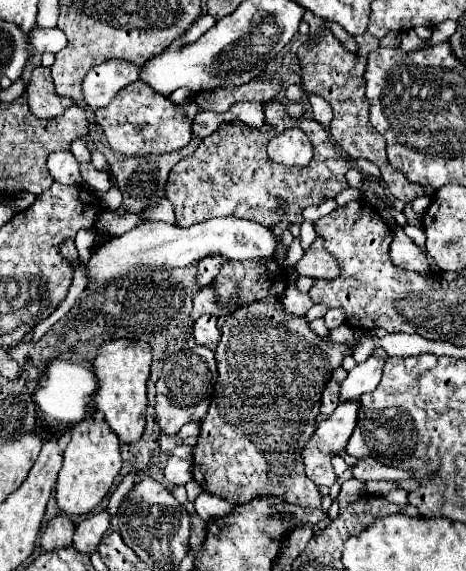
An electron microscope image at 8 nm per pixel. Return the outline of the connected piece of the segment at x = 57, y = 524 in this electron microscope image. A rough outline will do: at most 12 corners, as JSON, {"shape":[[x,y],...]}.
{"shape":[[67,515],[51,519],[41,547],[69,547],[75,525]]}

